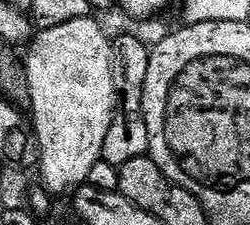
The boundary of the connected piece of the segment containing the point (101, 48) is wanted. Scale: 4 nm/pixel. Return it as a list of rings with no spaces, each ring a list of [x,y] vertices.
[[[94,16],[73,19],[73,23],[61,23],[61,27],[40,29],[26,50],[27,92],[29,94],[29,120],[35,127],[39,141],[37,173],[43,176],[42,188],[48,194],[67,193],[88,184],[95,164],[100,164],[105,135],[109,135],[109,123],[113,119],[115,96],[113,95],[113,67],[111,66],[112,38],[95,22]]]

